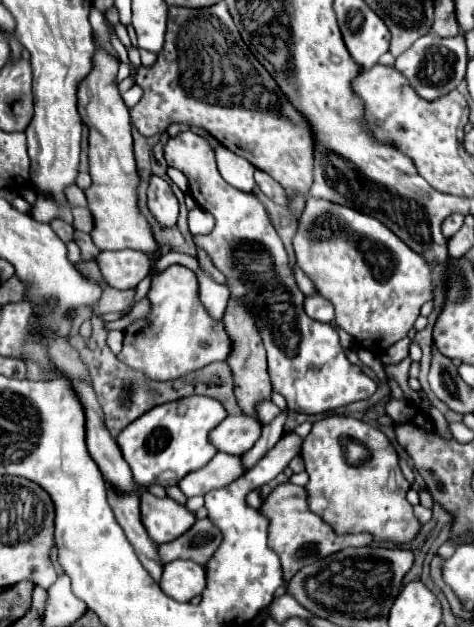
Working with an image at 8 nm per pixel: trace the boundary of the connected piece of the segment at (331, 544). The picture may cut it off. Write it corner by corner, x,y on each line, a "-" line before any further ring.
283,483
273,489
273,493
265,499
265,505
261,507
263,515
271,519
269,527
269,547
279,555
281,567
283,567
283,579
289,581
295,571
299,571
303,565
327,557
329,553
341,551
345,547
365,547
371,545
373,535
371,533
359,533
359,535
339,535
333,531
331,525
327,525
323,519
319,519
315,513
307,507
307,489
297,487
293,483

